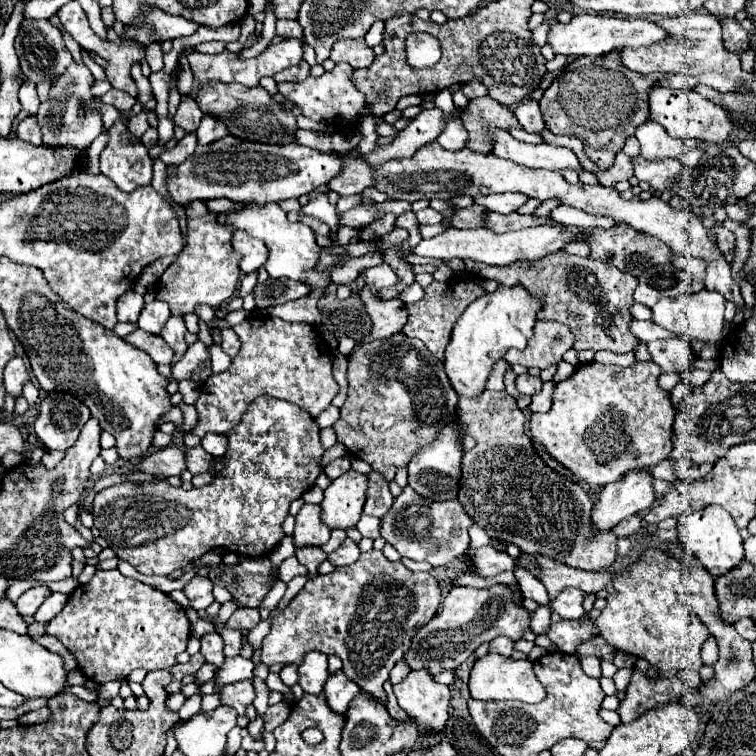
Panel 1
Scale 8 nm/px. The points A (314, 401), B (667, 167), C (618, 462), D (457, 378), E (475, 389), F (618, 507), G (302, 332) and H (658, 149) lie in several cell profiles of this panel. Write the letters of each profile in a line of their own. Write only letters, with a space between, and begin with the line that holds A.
A G
B
C
D E
F
H

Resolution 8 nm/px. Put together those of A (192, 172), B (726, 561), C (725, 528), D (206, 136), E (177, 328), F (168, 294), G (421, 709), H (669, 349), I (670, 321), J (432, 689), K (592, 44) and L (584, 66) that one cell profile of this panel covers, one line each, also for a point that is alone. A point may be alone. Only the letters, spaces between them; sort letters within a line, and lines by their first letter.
A
B C
D
E
F
G J
H
I
K
L

